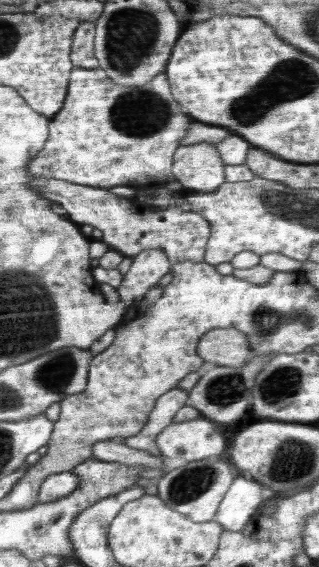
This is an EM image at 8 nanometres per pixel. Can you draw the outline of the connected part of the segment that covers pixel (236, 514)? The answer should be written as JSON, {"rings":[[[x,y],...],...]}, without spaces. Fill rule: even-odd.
{"rings":[[[239,475],[224,494],[213,521],[222,529],[236,533],[254,518],[262,498],[268,495],[269,492],[258,481]]]}

